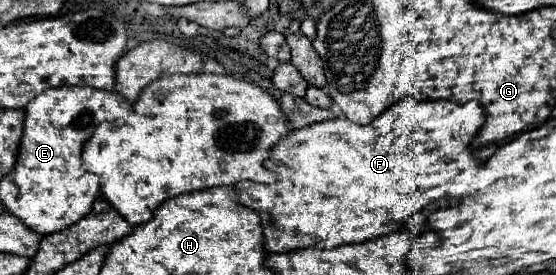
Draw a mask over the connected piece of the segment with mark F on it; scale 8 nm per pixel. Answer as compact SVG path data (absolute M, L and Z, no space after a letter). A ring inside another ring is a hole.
M404 98L384 110L368 126L358 126L340 116L306 126L302 130L292 130L276 148L270 150L264 162L264 166L273 173L272 182L240 182L236 186L227 187L238 188L236 200L260 214L268 252L288 252L298 248L324 250L398 232L406 228L406 222L412 214L432 214L428 202L440 198L444 204L452 204L456 200L460 188L446 184L450 178L454 178L450 174L478 168L478 160L474 158L472 146L468 144L485 122L484 108L480 104L475 106L476 101L468 100L466 104L458 104L452 100L414 102L414 98Z

